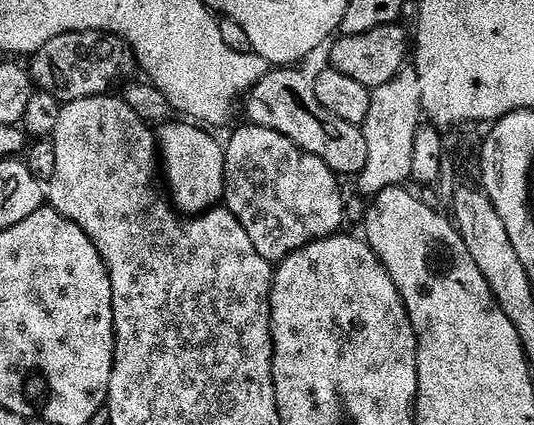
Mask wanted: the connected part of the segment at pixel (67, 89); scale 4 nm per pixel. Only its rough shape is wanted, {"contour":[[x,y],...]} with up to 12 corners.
{"contour":[[59,34],[31,56],[33,84],[61,104],[107,94],[124,42]]}

